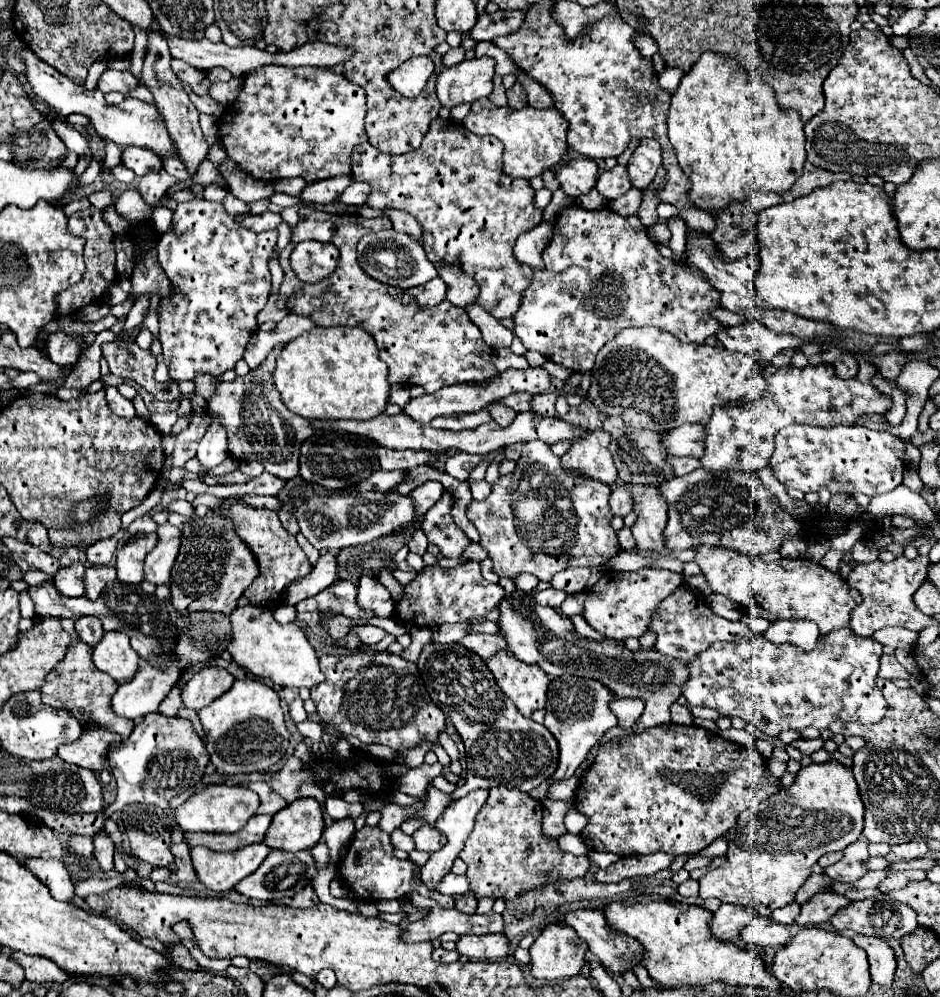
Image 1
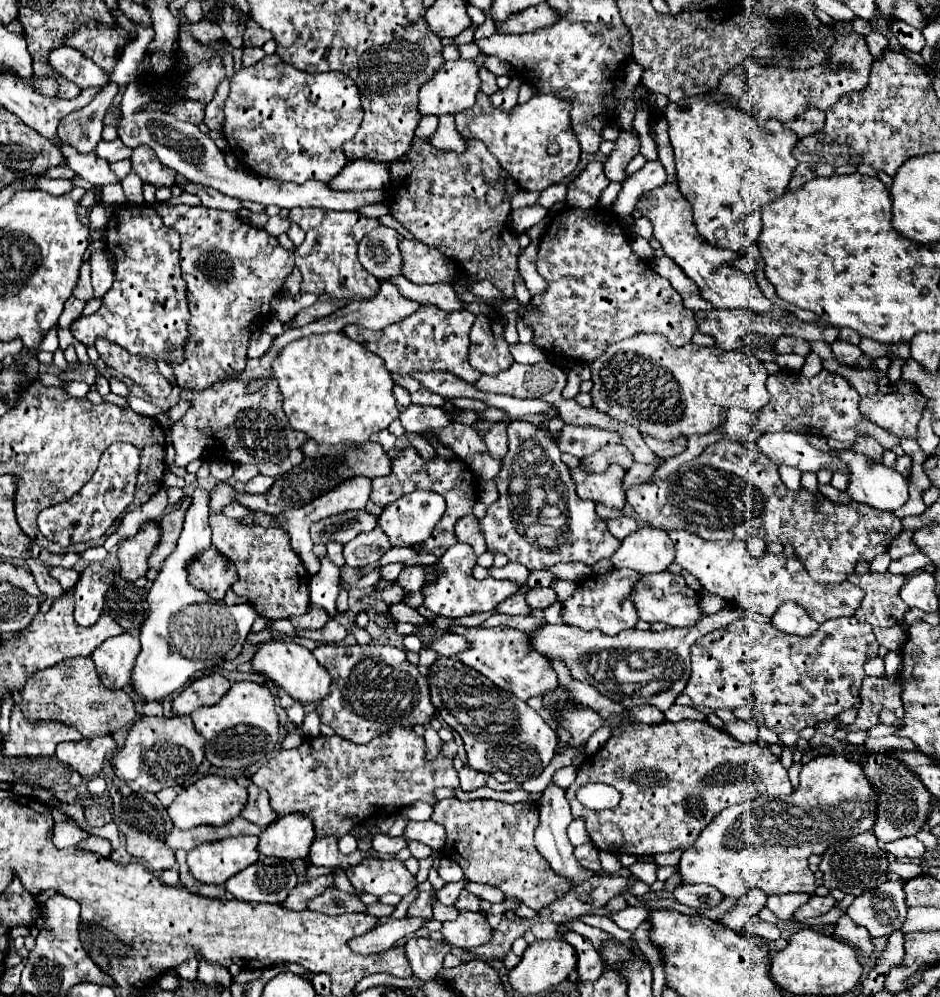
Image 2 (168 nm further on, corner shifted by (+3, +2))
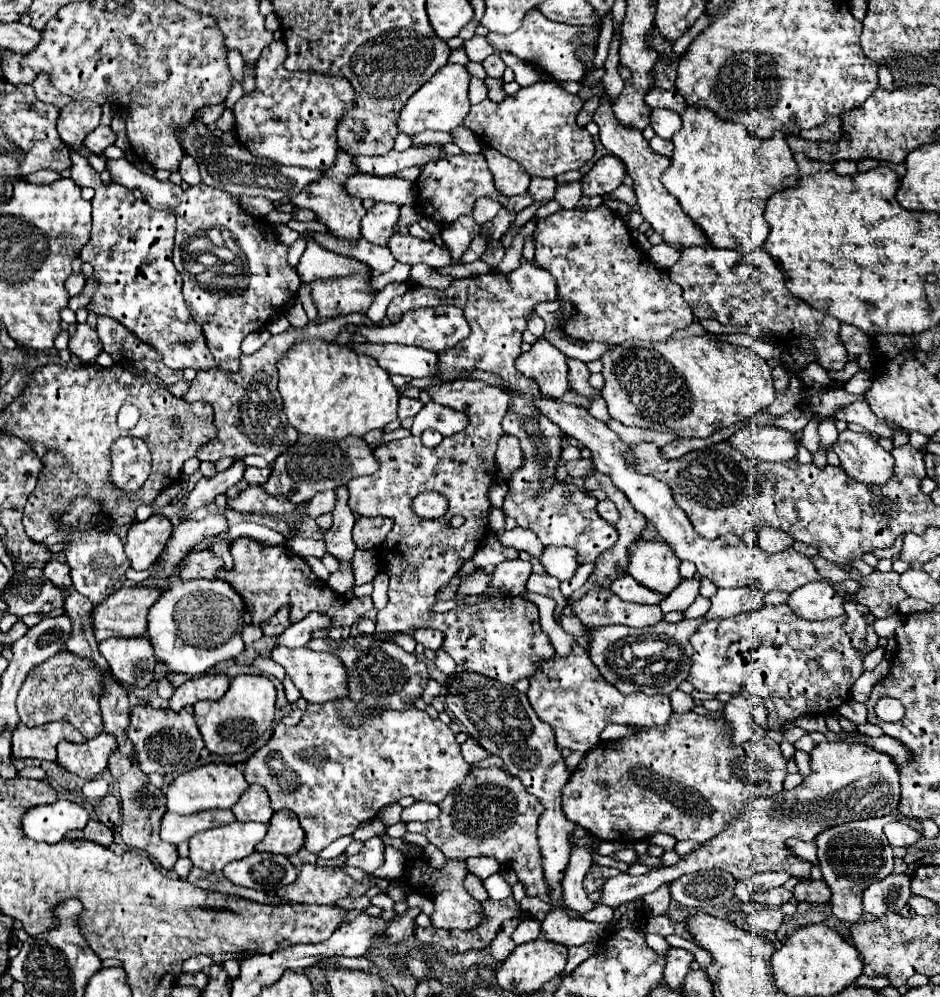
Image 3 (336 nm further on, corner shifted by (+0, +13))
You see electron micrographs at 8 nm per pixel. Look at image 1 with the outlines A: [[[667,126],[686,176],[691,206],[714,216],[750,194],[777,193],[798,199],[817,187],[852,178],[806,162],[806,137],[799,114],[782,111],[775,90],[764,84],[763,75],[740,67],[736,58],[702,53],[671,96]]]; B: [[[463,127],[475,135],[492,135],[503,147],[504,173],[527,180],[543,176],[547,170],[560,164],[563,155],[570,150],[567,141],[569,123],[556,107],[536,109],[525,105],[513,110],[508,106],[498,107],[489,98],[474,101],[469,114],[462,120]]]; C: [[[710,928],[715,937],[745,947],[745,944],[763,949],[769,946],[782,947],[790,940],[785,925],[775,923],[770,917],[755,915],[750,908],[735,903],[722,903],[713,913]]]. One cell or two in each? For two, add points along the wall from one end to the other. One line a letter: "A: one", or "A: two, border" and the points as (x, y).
A: two, border (807, 163), (803, 167), (803, 172), (787, 191), (788, 194)
B: one
C: two, border (753, 913), (740, 929), (741, 937), (746, 943)

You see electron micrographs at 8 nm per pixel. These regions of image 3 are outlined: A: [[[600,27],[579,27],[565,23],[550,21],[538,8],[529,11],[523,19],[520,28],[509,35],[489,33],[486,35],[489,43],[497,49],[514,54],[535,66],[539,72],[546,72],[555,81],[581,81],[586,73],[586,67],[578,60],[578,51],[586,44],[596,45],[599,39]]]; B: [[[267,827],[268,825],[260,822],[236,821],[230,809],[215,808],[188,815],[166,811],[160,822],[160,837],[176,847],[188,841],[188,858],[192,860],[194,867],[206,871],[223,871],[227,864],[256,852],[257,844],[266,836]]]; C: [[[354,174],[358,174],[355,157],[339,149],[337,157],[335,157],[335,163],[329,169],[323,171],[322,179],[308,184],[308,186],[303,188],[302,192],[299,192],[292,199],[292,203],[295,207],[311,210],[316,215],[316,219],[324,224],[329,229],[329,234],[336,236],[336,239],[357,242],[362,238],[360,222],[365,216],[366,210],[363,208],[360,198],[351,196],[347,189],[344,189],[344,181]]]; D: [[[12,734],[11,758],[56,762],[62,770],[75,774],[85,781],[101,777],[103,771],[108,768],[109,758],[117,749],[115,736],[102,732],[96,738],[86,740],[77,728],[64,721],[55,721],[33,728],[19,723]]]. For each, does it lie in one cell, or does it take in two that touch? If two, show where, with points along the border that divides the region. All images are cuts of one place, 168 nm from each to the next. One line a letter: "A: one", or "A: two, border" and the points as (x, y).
A: one
B: two, border (236, 821), (199, 831), (188, 841)
C: one
D: two, border (86, 741), (74, 743), (62, 740), (55, 749), (56, 761)

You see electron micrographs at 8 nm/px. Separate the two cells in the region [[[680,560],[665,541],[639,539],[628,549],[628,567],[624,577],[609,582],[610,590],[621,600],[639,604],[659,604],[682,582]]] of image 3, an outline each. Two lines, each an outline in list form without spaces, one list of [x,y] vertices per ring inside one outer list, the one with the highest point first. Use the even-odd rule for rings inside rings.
[[[642,538],[628,549],[627,573],[649,591],[667,597],[682,582],[679,563],[665,541]]]
[[[629,573],[614,582],[609,582],[608,585],[610,590],[623,601],[653,605],[661,603],[666,597],[659,592],[649,591],[649,589],[638,584],[637,580],[629,576]]]

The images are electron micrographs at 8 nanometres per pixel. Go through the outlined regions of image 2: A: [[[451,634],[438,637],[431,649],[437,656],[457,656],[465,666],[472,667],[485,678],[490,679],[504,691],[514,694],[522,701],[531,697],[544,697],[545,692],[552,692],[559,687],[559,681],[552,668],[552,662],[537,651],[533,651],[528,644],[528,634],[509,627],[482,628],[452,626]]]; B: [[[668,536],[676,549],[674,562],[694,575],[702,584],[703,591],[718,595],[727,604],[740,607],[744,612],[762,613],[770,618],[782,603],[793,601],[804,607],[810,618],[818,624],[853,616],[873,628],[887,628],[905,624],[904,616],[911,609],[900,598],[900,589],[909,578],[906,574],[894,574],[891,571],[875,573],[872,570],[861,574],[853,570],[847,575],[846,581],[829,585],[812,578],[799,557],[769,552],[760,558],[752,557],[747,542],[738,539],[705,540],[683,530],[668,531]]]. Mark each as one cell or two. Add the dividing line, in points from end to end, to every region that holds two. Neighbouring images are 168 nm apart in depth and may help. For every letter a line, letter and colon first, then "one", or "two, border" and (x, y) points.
A: two, border (452, 632), (462, 634), (471, 643), (466, 650), (456, 655)
B: two, border (847, 580), (859, 586), (863, 591), (863, 596), (853, 615)

